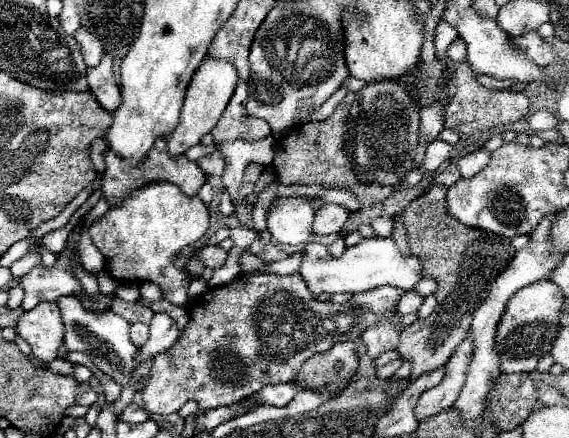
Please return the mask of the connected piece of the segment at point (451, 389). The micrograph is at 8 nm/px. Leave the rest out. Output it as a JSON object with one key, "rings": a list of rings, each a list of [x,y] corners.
{"rings":[[[469,338],[463,340],[463,344],[457,348],[457,352],[453,352],[449,362],[445,364],[447,374],[441,380],[441,384],[431,390],[425,390],[421,394],[421,398],[417,400],[417,406],[415,406],[415,418],[419,422],[453,406],[453,402],[457,400],[457,396],[463,388],[463,382],[465,382],[465,368],[469,364],[471,350],[473,350],[471,340]]]}

